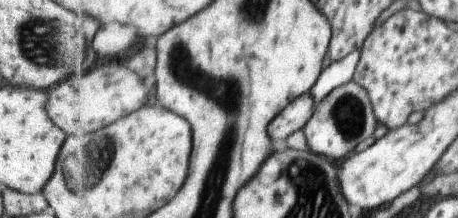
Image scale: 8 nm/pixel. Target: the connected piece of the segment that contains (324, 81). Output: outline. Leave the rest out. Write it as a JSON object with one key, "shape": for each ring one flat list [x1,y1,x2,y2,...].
{"shape":[[355,50,347,55,345,59,332,61,331,65,323,70,311,93,316,99,316,105,321,103,335,88,341,87,354,79,361,56,362,50]]}

